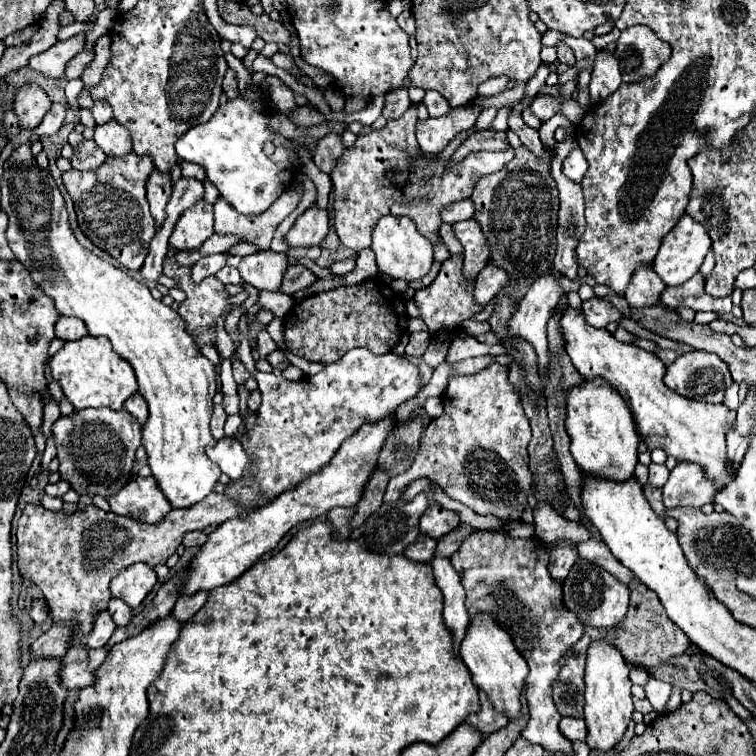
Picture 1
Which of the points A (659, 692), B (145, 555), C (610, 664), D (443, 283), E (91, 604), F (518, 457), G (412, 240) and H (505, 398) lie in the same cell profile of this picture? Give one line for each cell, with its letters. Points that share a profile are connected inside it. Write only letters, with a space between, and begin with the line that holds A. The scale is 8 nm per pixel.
A
B E
C
D
F H
G

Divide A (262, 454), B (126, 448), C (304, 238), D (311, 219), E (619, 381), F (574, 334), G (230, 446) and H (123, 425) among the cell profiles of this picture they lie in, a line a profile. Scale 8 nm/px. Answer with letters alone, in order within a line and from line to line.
A
B H
C D
E F
G

